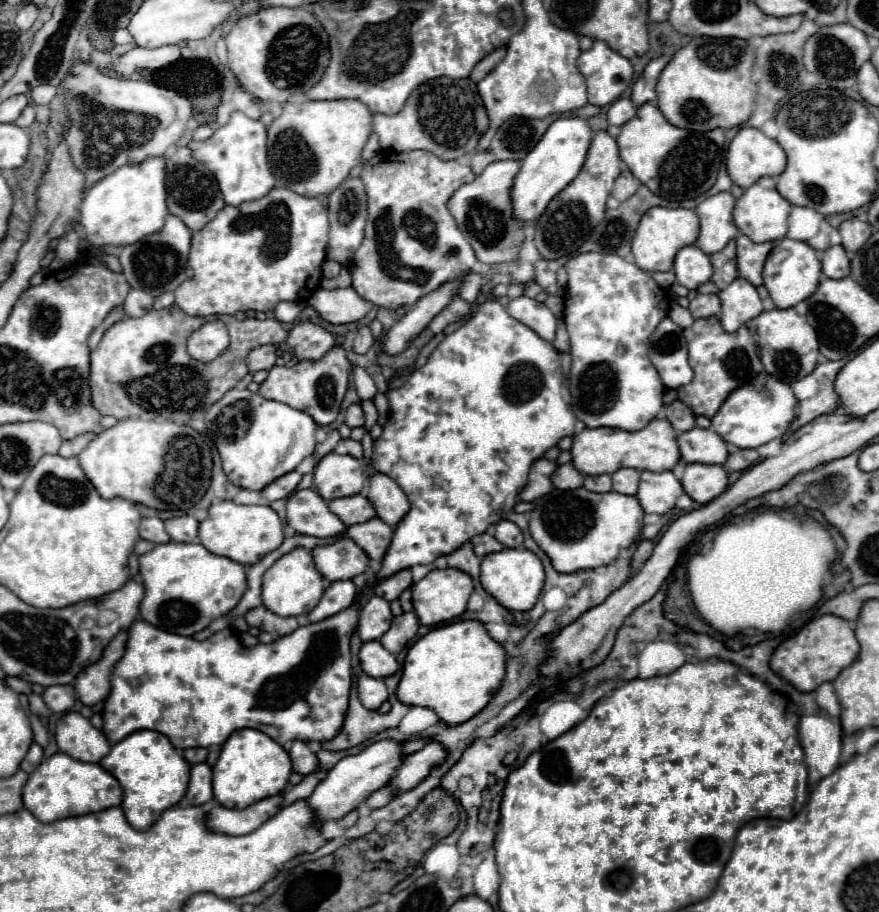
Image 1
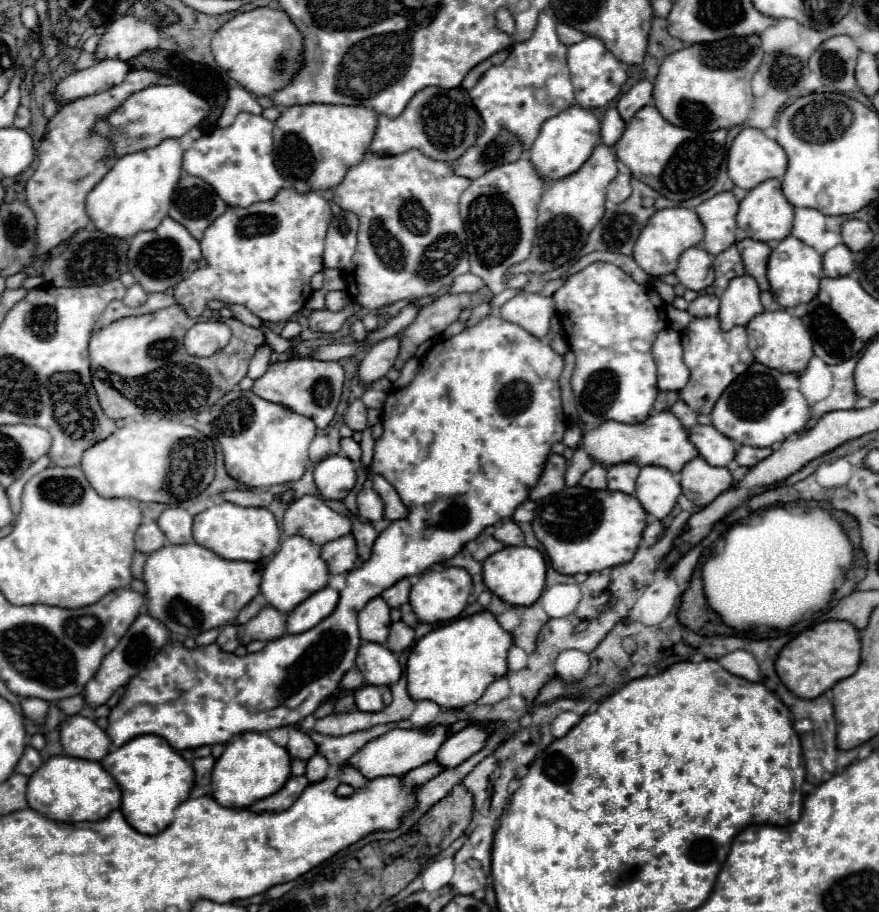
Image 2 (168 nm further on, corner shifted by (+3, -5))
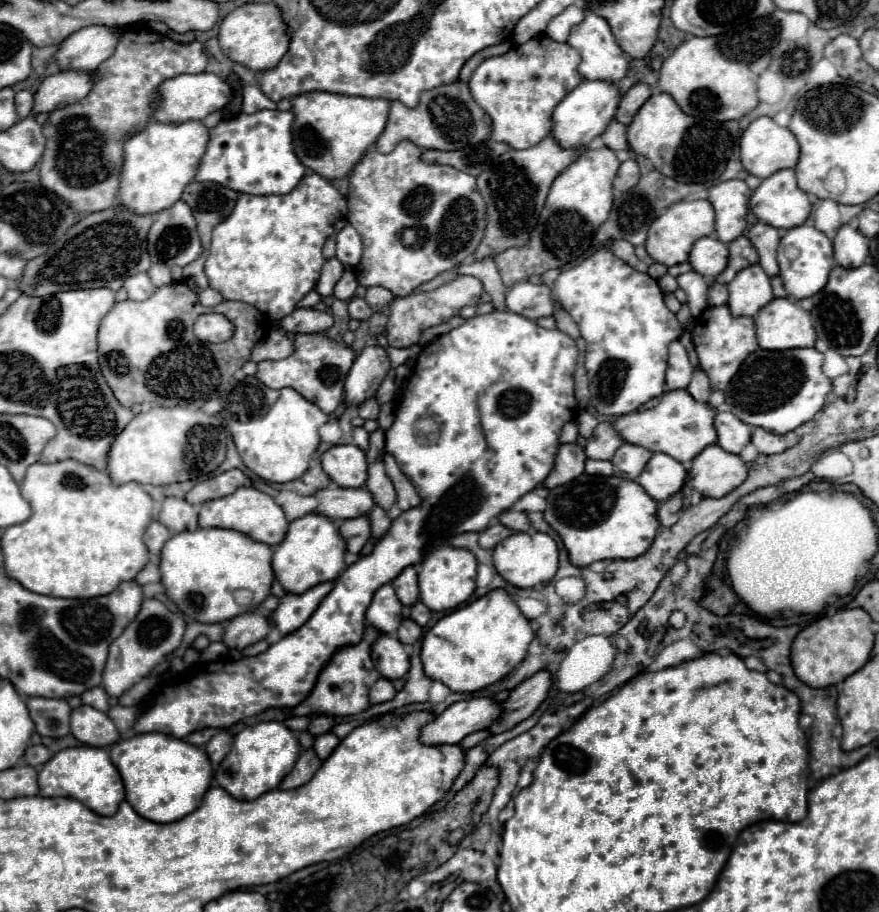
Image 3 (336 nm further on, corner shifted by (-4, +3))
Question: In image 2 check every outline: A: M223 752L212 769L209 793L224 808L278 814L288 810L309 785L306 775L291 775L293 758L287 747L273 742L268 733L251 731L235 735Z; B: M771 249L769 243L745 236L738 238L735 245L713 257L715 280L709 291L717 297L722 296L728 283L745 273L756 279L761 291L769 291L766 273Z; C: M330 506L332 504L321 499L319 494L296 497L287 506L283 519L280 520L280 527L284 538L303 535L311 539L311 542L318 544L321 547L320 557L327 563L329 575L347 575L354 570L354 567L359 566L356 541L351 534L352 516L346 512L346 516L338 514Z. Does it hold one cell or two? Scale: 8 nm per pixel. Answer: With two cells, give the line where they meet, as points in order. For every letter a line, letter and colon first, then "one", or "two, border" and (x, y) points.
A: two, border (290, 774), (279, 789), (255, 801), (247, 808)
B: two, border (735, 244), (740, 258), (745, 272)
C: two, border (350, 534), (348, 533), (332, 541), (327, 541), (321, 547)

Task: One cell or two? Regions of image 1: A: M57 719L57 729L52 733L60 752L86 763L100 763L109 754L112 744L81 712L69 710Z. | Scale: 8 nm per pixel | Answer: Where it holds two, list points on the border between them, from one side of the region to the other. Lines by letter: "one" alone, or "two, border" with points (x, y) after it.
A: one

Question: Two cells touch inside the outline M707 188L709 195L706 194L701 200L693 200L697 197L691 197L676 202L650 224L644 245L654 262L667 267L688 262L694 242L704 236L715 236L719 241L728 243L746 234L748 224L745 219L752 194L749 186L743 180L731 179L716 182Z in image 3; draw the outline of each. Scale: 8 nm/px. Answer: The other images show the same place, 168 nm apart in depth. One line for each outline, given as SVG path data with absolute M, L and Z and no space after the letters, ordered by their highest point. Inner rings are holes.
M731 179L707 186L709 195L705 198L711 202L715 212L715 237L721 242L733 242L746 234L748 224L749 199L752 191L739 179Z
M702 197L701 200L693 200L696 198L683 199L683 201L668 206L650 224L650 230L648 230L644 245L654 262L667 267L688 262L692 246L696 240L704 236L715 236L716 217L711 202L708 202L705 197Z

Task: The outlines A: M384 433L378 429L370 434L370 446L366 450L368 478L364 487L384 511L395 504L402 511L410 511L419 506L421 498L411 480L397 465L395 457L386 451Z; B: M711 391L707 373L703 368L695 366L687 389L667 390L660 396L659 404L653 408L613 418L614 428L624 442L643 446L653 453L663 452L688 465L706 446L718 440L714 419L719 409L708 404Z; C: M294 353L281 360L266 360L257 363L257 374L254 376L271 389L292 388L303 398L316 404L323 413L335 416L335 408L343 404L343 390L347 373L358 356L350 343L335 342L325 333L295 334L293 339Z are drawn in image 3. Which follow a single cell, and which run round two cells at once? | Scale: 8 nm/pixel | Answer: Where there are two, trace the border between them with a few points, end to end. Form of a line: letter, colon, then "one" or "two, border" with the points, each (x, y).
A: two, border (386, 451), (382, 456), (382, 461), (386, 475), (393, 484), (396, 503)
B: two, border (687, 389), (696, 400), (707, 403)
C: one

